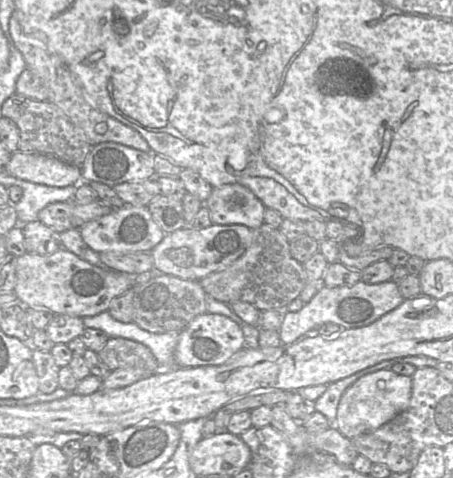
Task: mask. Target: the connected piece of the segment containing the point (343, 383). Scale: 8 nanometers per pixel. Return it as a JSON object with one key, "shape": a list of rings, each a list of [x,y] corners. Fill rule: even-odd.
{"shape":[[[406,356],[382,361],[347,378],[328,384],[325,393],[315,401],[315,410],[328,419],[331,427],[335,427],[338,405],[345,390],[361,377],[379,370],[391,369],[397,363],[406,363]]]}

